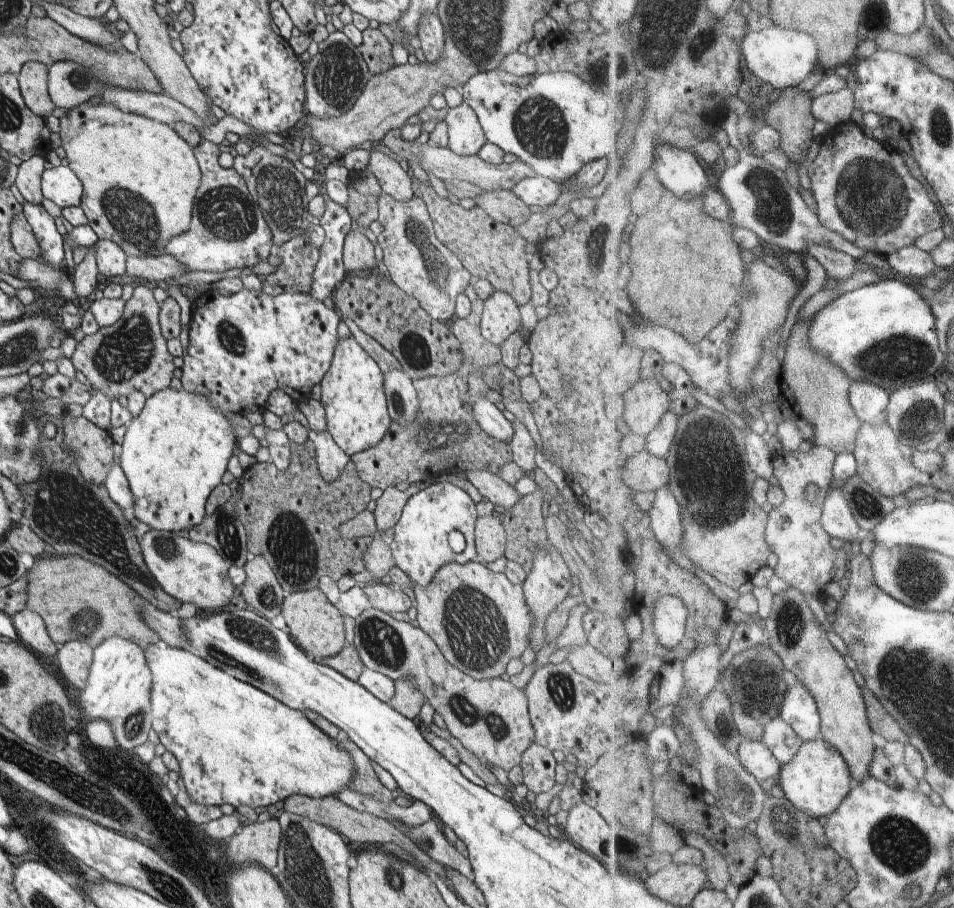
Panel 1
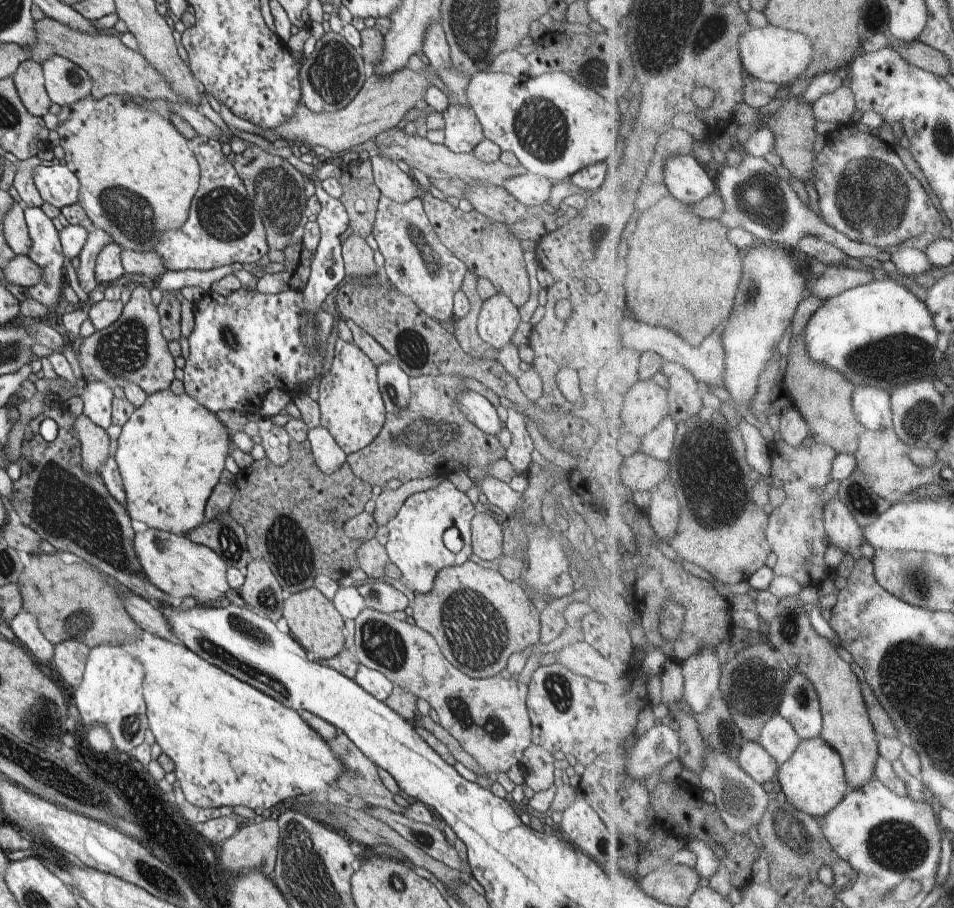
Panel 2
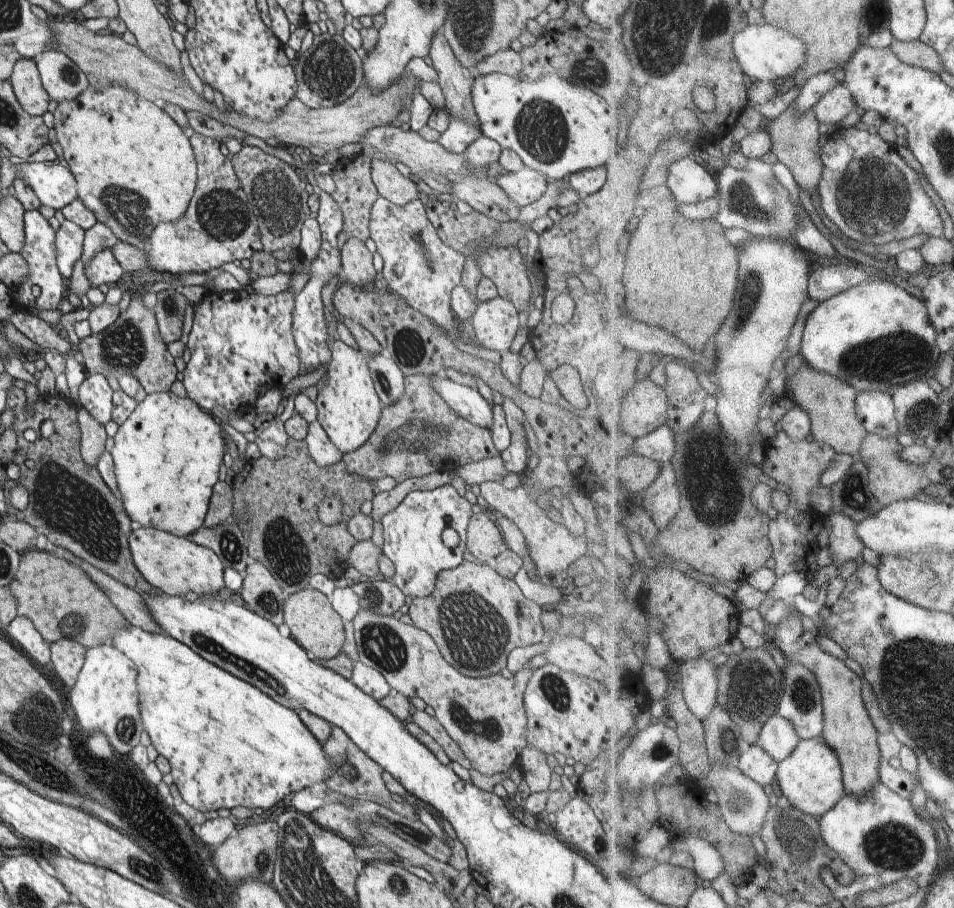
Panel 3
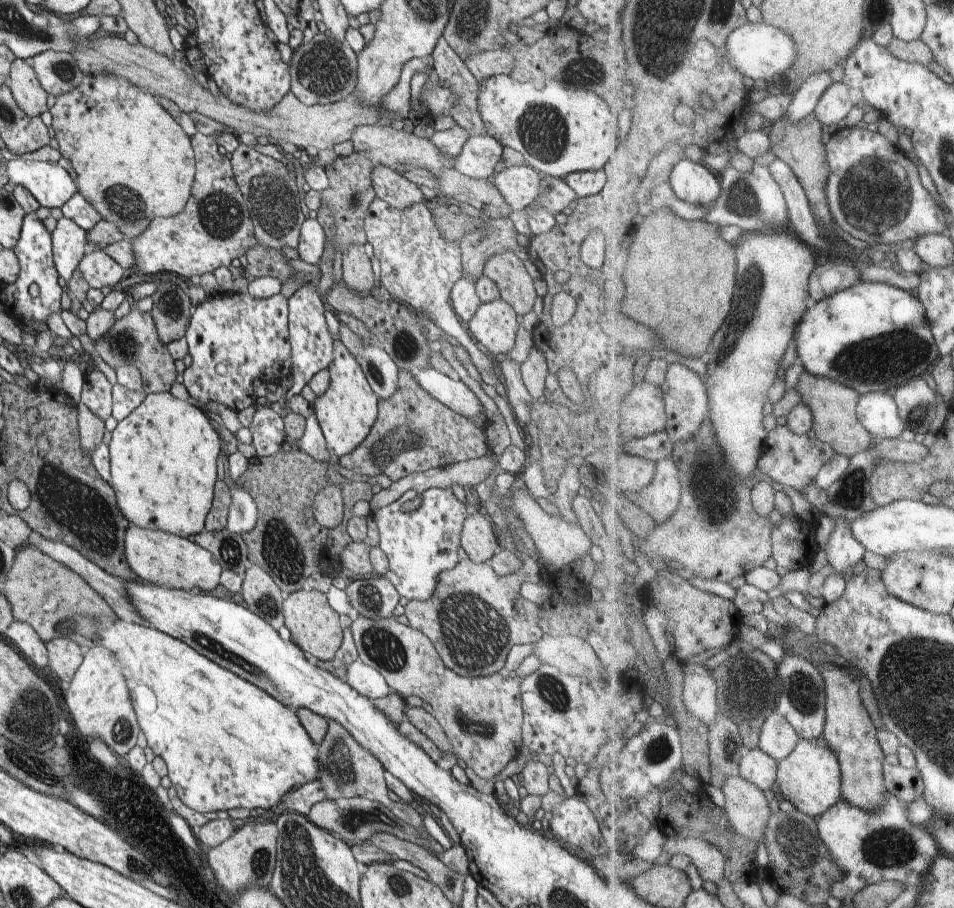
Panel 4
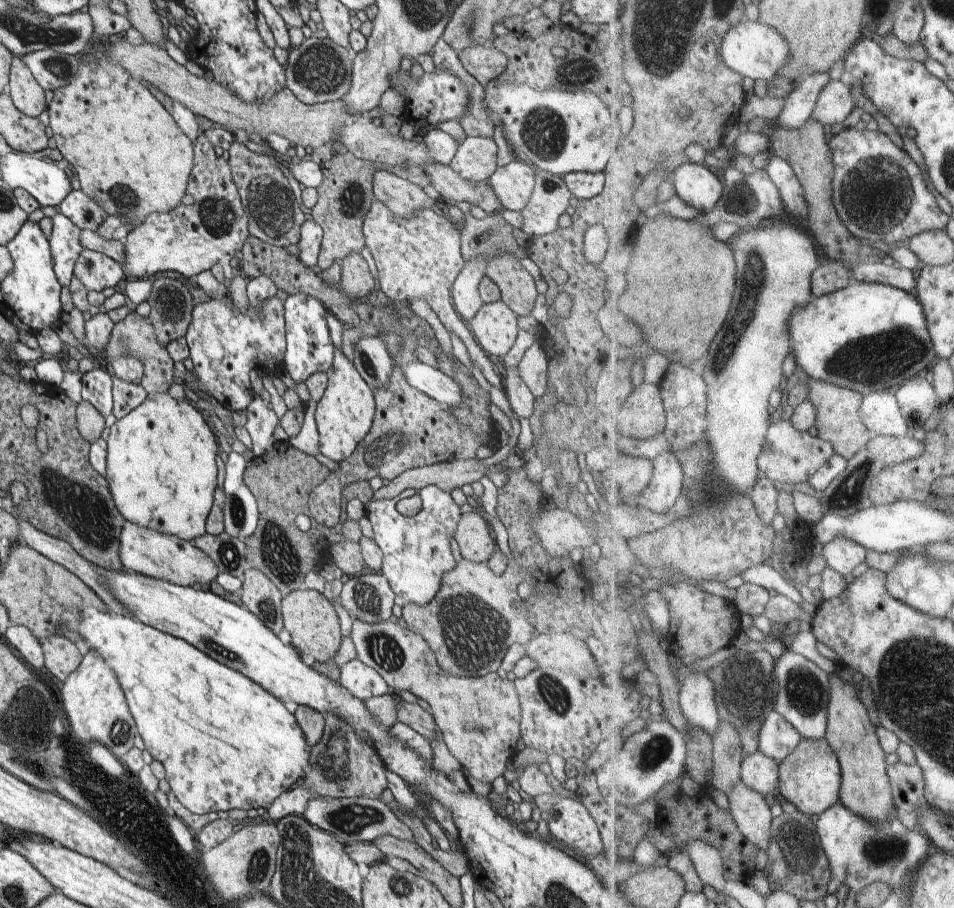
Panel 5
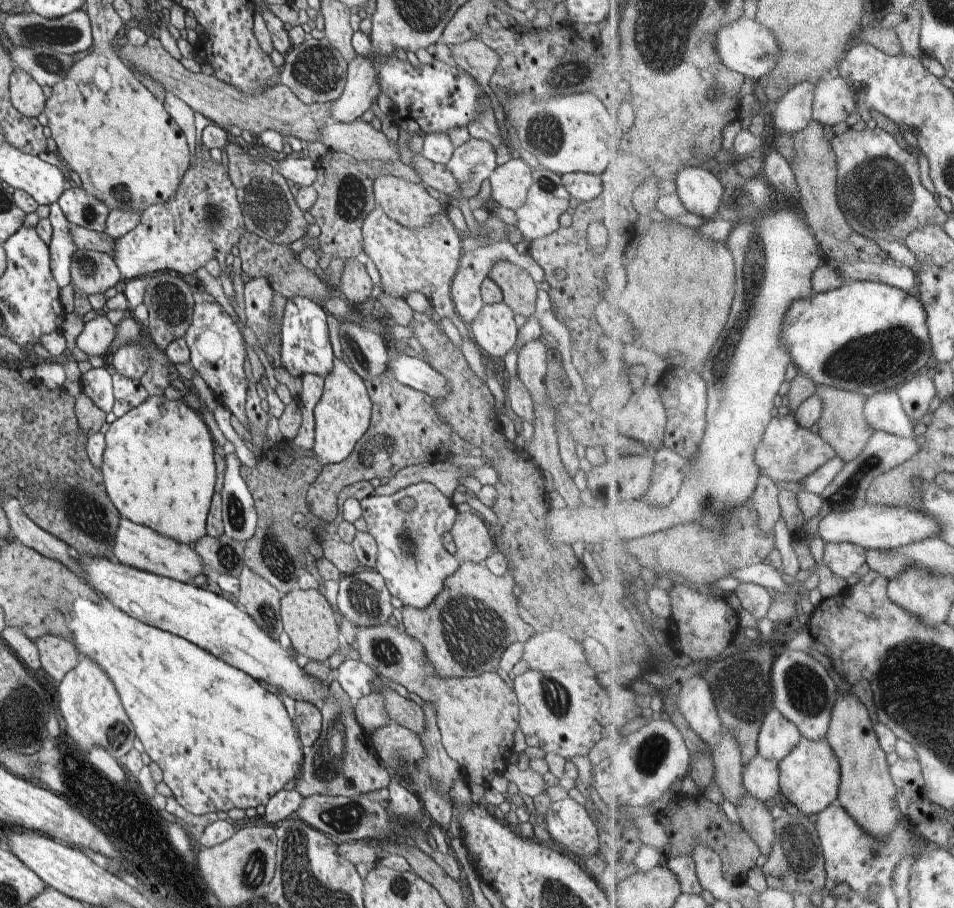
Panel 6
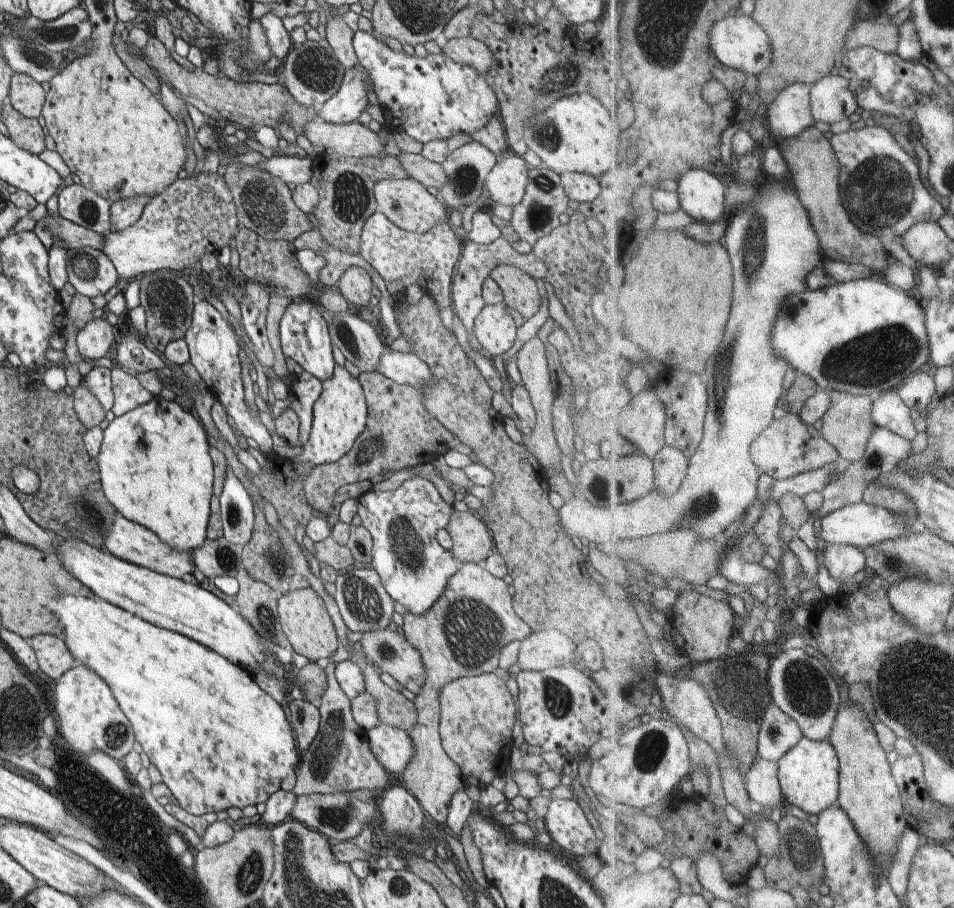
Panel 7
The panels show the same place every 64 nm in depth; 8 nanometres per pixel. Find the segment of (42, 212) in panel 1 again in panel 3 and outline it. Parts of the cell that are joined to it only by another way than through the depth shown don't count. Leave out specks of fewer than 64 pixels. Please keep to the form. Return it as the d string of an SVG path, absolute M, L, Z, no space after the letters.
M38 209L25 210L24 212L24 246L20 250L22 258L29 263L30 276L17 286L12 293L12 297L17 302L19 311L25 308L34 308L34 310L55 310L62 300L62 294L66 285L56 260L56 232L50 226L50 223L39 212Z

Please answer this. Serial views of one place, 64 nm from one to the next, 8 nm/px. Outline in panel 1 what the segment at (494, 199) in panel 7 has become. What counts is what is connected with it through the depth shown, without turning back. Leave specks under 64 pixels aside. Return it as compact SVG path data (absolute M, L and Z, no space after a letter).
M524 178L514 186L513 193L521 198L529 207L536 205L544 208L554 204L560 192L560 183L552 182L550 179Z

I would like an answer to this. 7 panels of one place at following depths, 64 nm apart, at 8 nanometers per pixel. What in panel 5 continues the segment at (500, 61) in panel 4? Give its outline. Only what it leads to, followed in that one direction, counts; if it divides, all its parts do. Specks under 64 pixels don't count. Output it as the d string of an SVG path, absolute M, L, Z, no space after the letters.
M469 46L462 52L458 49L456 51L466 72L476 78L484 88L488 82L504 74L508 66L508 58L492 46Z

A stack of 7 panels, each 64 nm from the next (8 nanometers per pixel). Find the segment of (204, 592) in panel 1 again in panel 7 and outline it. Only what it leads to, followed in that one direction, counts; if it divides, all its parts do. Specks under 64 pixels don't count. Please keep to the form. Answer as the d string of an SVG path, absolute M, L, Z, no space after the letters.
M117 513L114 517L114 524L110 528L110 534L104 538L104 547L120 560L177 579L191 579L196 567L190 553L170 548L170 544L164 544L154 532L141 524L124 518L120 513Z

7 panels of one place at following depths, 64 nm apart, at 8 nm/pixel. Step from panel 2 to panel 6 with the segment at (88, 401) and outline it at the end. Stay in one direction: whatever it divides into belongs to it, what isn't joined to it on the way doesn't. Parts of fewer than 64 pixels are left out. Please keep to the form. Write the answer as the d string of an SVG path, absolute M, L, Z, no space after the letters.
M111 367L92 368L80 377L82 393L106 414L113 411L115 401Z

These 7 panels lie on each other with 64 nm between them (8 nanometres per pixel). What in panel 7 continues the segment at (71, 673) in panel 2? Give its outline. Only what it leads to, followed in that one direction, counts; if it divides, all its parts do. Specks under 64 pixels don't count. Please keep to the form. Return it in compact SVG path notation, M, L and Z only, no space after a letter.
M39 634L29 638L28 641L32 650L36 652L40 670L52 680L57 681L67 670L76 665L77 661L70 654L62 637Z

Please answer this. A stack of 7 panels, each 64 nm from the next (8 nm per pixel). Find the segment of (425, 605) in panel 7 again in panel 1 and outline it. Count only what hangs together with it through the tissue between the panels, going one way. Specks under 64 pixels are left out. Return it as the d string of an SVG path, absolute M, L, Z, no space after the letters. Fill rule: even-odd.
M432 481L408 499L401 516L392 528L394 540L389 546L395 564L410 578L412 587L418 584L426 588L438 568L444 564L466 564L472 561L477 555L474 531L478 517L476 503L458 484ZM453 531L460 531L465 536L466 548L460 553L454 552L448 542L448 536Z

